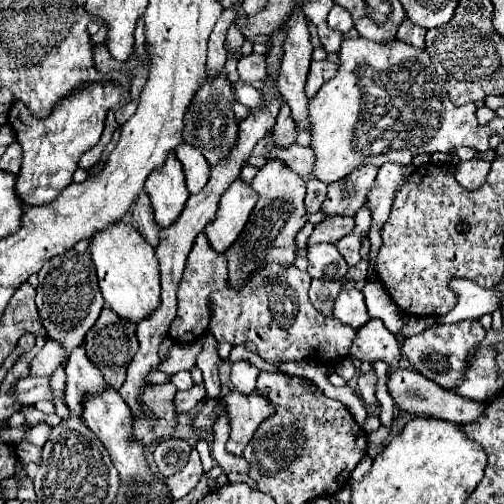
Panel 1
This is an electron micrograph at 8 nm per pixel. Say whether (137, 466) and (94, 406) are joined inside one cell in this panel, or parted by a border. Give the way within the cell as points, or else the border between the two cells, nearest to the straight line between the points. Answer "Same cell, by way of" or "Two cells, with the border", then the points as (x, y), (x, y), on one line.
Same cell, by way of (113, 440)

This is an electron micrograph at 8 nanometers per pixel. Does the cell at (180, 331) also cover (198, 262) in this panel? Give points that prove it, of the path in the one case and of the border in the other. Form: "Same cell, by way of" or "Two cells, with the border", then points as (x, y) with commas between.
Same cell, by way of (185, 326), (198, 277)

